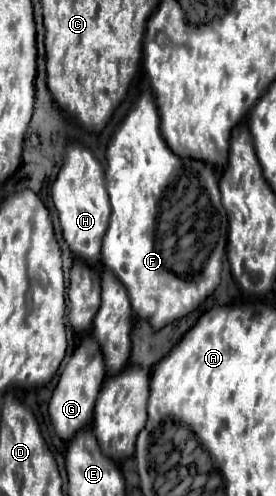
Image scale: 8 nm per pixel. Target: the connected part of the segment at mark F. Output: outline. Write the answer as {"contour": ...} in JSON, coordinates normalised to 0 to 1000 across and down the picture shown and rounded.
{"contour":[[[511,190],[388,294],[380,359],[388,359],[388,391],[395,391],[395,407],[402,407],[402,448],[395,448],[395,464],[373,480],[373,512],[366,512],[373,536],[388,544],[402,544],[417,552],[417,560],[460,581],[489,637],[511,645],[533,645],[554,657],[554,665],[583,665],[605,653],[692,633],[750,597],[764,597],[779,589],[779,581],[801,569],[801,532],[808,532],[808,516],[815,516],[815,496],[822,496],[822,431],[815,431],[815,423],[801,415],[801,399],[793,399],[793,347],[764,343],[764,335],[736,335],[736,327],[692,327],[692,323],[649,319],[641,310],[620,310],[620,302],[605,298],[605,290],[591,286],[583,270],[576,270],[576,226],[569,226],[562,202],[547,190]]]}

